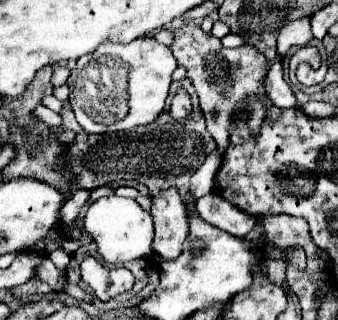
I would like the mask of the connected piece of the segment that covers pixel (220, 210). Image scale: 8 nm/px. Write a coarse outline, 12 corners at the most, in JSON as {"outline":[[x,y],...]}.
{"outline":[[210,192],[196,202],[205,221],[244,238],[250,214]]}

